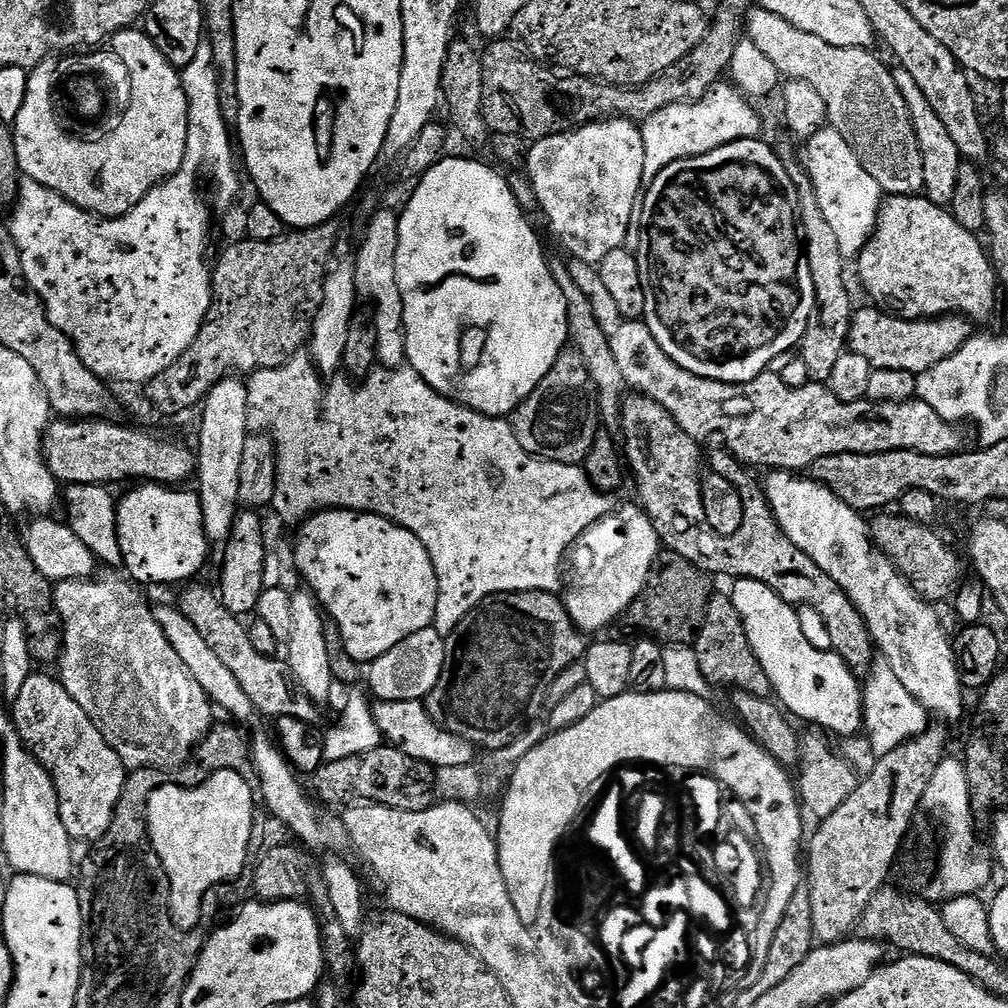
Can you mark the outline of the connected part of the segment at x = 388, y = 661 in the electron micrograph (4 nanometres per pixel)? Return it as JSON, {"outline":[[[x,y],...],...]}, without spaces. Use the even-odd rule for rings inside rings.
{"outline":[[[436,627],[418,630],[418,634],[410,634],[410,638],[398,642],[394,650],[386,650],[386,654],[382,654],[367,665],[367,691],[376,700],[390,702],[424,700],[432,693],[434,686],[438,686],[449,659],[450,653],[445,637],[438,634]]]}

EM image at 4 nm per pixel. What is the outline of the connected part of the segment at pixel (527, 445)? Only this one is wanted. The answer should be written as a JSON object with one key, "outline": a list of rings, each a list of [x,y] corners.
{"outline":[[[565,350],[560,353],[560,357],[556,360],[556,365],[546,374],[546,378],[542,378],[542,382],[538,382],[538,386],[523,402],[512,411],[510,423],[514,430],[514,438],[518,438],[518,442],[522,446],[522,450],[526,450],[531,456],[538,456],[541,460],[553,460],[554,462],[562,462],[563,464],[583,465],[584,459],[590,454],[590,450],[594,446],[594,438],[596,433],[601,431],[602,421],[600,418],[600,403],[598,402],[598,394],[594,382],[590,378],[590,370],[586,370],[582,354],[575,350]]]}

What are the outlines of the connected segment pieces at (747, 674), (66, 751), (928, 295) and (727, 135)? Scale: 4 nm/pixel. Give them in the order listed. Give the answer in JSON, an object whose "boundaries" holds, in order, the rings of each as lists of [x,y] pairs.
{"boundaries":[[[[713,595],[711,602],[706,606],[706,618],[695,638],[694,647],[698,654],[698,666],[702,666],[702,674],[706,674],[706,678],[714,686],[725,684],[728,690],[749,692],[755,696],[773,695],[770,678],[766,678],[766,670],[762,670],[746,638],[744,620],[738,614],[731,595]]],[[[34,674],[26,678],[22,690],[14,697],[10,715],[15,723],[16,731],[23,735],[23,740],[33,755],[51,771],[52,780],[56,784],[57,797],[60,800],[62,824],[69,832],[73,841],[98,841],[106,830],[110,830],[110,822],[114,818],[114,810],[118,806],[118,798],[122,798],[124,783],[128,781],[128,772],[122,758],[106,742],[106,738],[98,730],[98,726],[70,698],[70,694],[55,675],[40,676]]],[[[917,194],[914,196],[888,196],[880,205],[880,217],[876,223],[876,232],[872,235],[868,245],[864,247],[858,257],[860,263],[860,280],[864,283],[864,288],[873,296],[877,305],[883,306],[889,313],[899,314],[905,320],[923,320],[925,318],[939,318],[949,314],[959,314],[973,322],[988,320],[996,312],[996,288],[998,281],[996,270],[992,267],[989,253],[980,245],[981,237],[975,232],[966,230],[954,217],[948,208],[940,208],[934,202],[930,202],[927,196]]],[[[721,82],[714,85],[701,100],[666,106],[649,120],[643,121],[645,185],[652,184],[659,172],[674,162],[718,150],[718,146],[726,146],[735,140],[759,137],[760,116],[751,106],[753,107],[731,83]]]]}

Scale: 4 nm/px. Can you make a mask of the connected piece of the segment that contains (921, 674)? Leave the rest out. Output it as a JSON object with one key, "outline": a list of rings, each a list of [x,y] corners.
{"outline":[[[772,470],[762,480],[764,497],[772,507],[778,526],[814,562],[818,562],[821,570],[826,570],[834,582],[854,602],[854,606],[862,614],[866,626],[872,635],[872,643],[878,649],[879,655],[887,660],[894,674],[902,681],[902,686],[914,694],[914,698],[933,717],[941,716],[941,721],[960,720],[964,716],[964,695],[966,689],[960,682],[960,671],[956,665],[956,649],[949,633],[942,630],[936,617],[936,609],[929,601],[922,599],[906,577],[896,571],[896,565],[888,559],[886,553],[876,547],[870,524],[861,513],[855,512],[849,504],[842,502],[833,492],[817,480],[792,470]]]}

